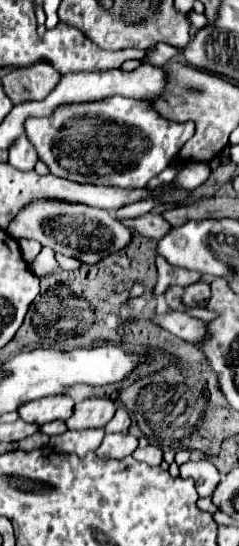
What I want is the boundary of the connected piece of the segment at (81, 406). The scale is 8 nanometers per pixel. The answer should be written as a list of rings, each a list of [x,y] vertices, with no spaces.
[[[106,398],[82,400],[74,406],[74,414],[66,420],[68,430],[86,430],[86,428],[104,428],[114,416],[116,404]]]

